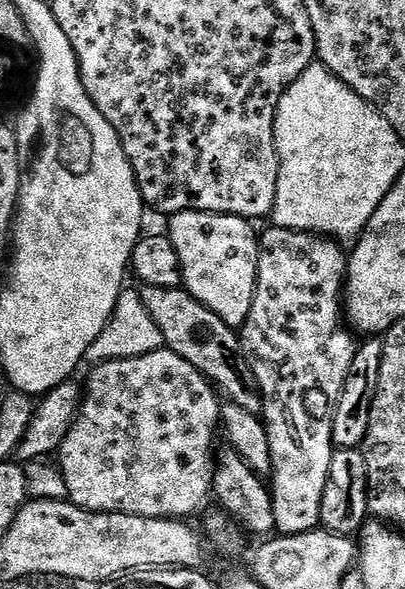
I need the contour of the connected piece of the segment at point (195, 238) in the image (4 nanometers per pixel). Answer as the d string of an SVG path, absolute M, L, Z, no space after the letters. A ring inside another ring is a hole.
M185 211L170 214L169 221L169 236L179 260L182 288L216 313L230 329L242 329L255 294L259 247L257 233L251 230L254 228L244 218L227 217L223 213Z

